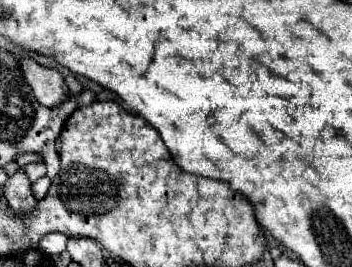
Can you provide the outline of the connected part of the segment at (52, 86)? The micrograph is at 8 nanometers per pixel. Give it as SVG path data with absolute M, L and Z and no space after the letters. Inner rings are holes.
M33 59L21 61L23 75L35 93L35 99L45 107L55 107L69 101L69 87L57 69L47 69Z

